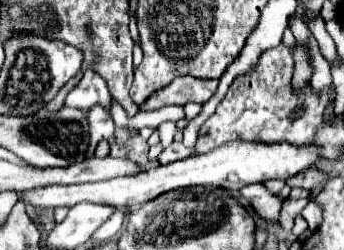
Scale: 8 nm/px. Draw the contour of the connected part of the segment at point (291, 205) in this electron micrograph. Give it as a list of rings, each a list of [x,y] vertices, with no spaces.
[[[292,199],[284,201],[279,216],[279,223],[282,228],[291,230],[294,226],[294,220],[301,210],[308,204],[309,199]]]

